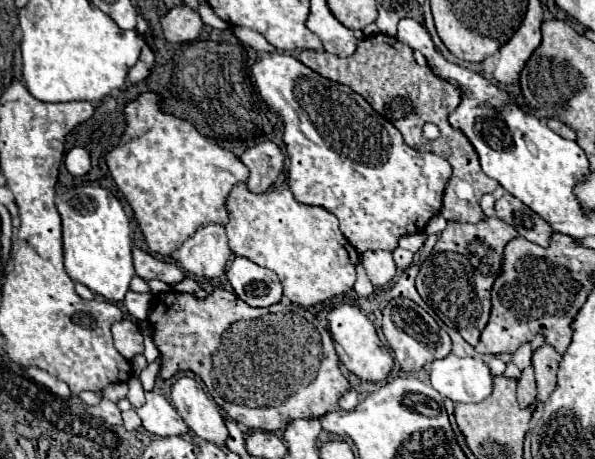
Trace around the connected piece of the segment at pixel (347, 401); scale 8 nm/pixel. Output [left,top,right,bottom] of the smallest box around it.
[338,391,360,411]

